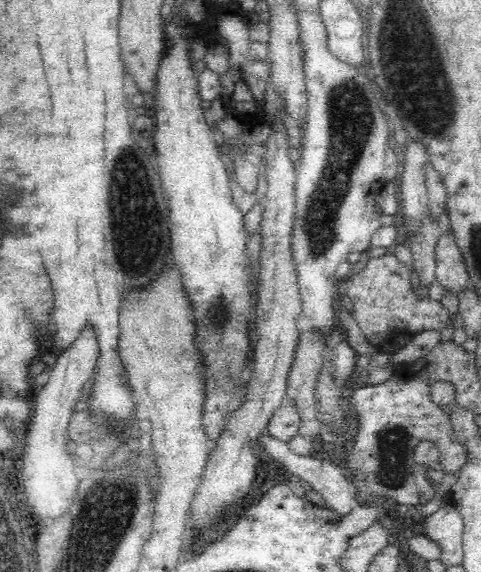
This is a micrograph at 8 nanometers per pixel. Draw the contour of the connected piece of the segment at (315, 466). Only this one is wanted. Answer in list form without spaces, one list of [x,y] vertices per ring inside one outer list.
[[[264,431],[257,438],[258,448],[263,448],[278,462],[283,465],[288,474],[296,474],[297,477],[302,479],[310,485],[312,490],[319,492],[324,498],[326,505],[332,509],[332,511],[340,514],[341,516],[348,515],[354,508],[354,489],[353,484],[346,477],[346,473],[342,471],[342,468],[338,464],[335,464],[330,458],[322,457],[321,455],[299,455],[294,453],[288,447],[288,443],[282,440],[278,440],[269,435],[269,432]]]

